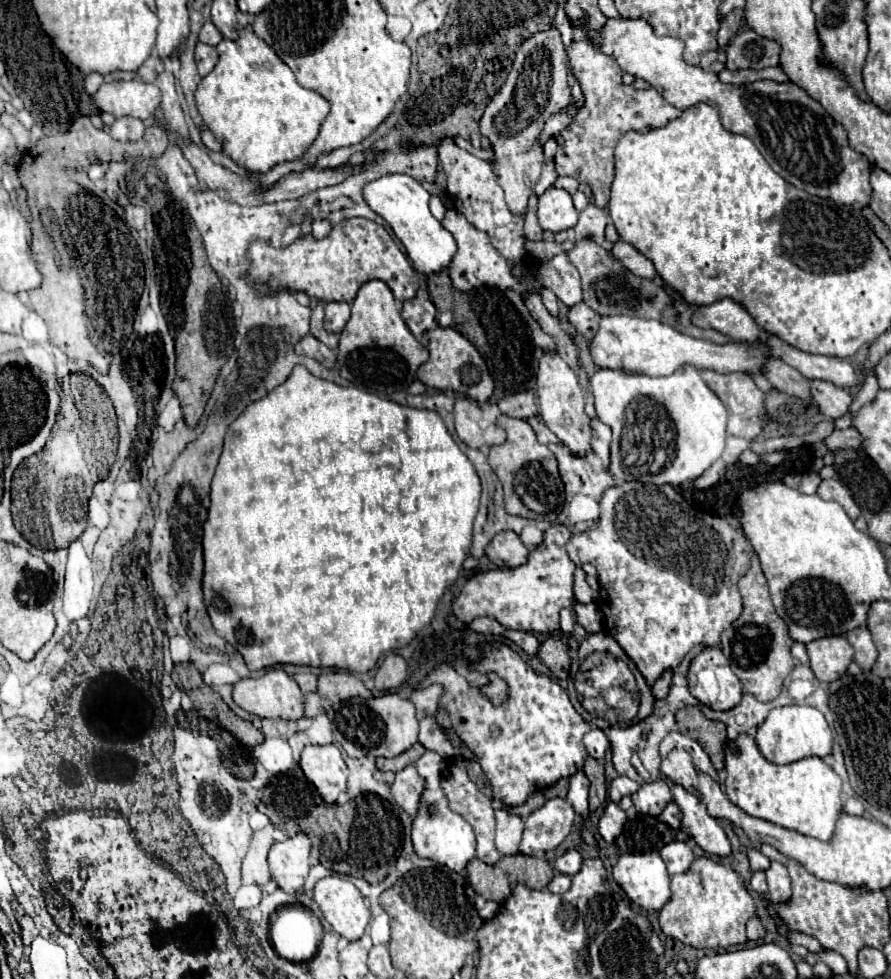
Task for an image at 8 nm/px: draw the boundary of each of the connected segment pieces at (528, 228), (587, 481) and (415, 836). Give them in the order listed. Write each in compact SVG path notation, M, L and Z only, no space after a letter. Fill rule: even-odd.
M530 195L528 213L526 213L526 219L524 219L524 237L530 239L530 241L542 241L544 239L544 231L540 229L538 219L536 219L536 205L538 205L536 195Z
M554 449L554 453L558 457L560 477L566 489L566 503L570 503L570 499L578 493L590 495L596 501L600 501L606 489L618 485L618 481L608 471L594 471L586 457L578 457L578 455L574 457L570 449L568 451Z
M426 751L414 763L420 777L424 777L426 787L424 787L424 793L420 795L418 813L412 819L412 843L414 843L414 851L418 857L432 859L440 865L450 867L452 871L462 873L466 869L468 861L474 859L474 855L476 855L476 841L474 841L474 833L472 833L472 827L468 825L468 821L464 821L464 817L460 817L458 813L454 813L448 807L448 799L440 787L440 781L442 781L440 761L442 761L442 757L438 753Z

